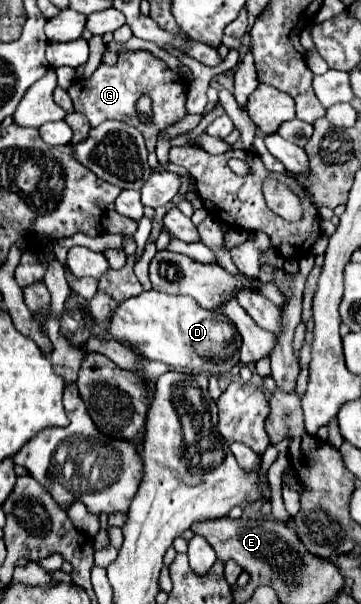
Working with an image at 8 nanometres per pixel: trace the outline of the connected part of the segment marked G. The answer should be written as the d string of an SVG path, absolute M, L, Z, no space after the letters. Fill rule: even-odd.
M124 50L124 52L120 52L116 66L100 64L98 70L90 78L78 80L68 88L68 94L74 102L74 110L84 114L90 120L92 128L102 124L108 118L136 124L136 128L144 134L148 152L154 152L158 132L164 126L178 122L186 114L186 108L184 108L186 92L188 90L186 90L186 84L182 82L182 78L176 72L172 72L162 60L154 58L146 50L136 50L136 52ZM142 96L148 96L152 100L152 120L148 124L140 122L138 112L136 112L136 102Z

